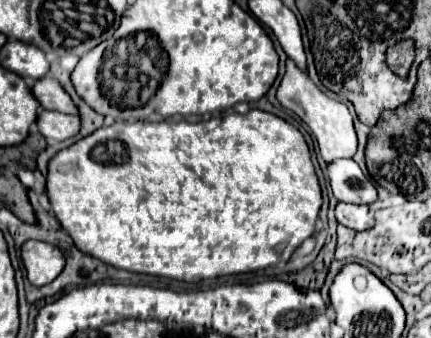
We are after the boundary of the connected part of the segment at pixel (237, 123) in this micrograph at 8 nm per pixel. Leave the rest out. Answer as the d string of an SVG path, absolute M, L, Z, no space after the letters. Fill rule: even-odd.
M250 110L248 114L230 112L218 118L210 118L206 122L174 122L174 120L162 120L162 122L116 122L112 126L104 126L96 130L94 134L78 140L70 148L58 152L50 160L50 172L48 172L48 198L52 202L52 210L62 222L62 226L72 236L74 244L94 258L100 258L102 262L112 264L114 268L124 268L128 272L148 274L152 276L164 276L180 282L200 282L206 278L220 278L234 274L244 274L264 270L268 266L276 266L278 262L286 262L292 258L296 248L308 240L314 234L316 220L322 208L322 188L318 184L318 176L310 158L310 148L300 134L298 128L288 124L276 114L264 112L264 110Z

